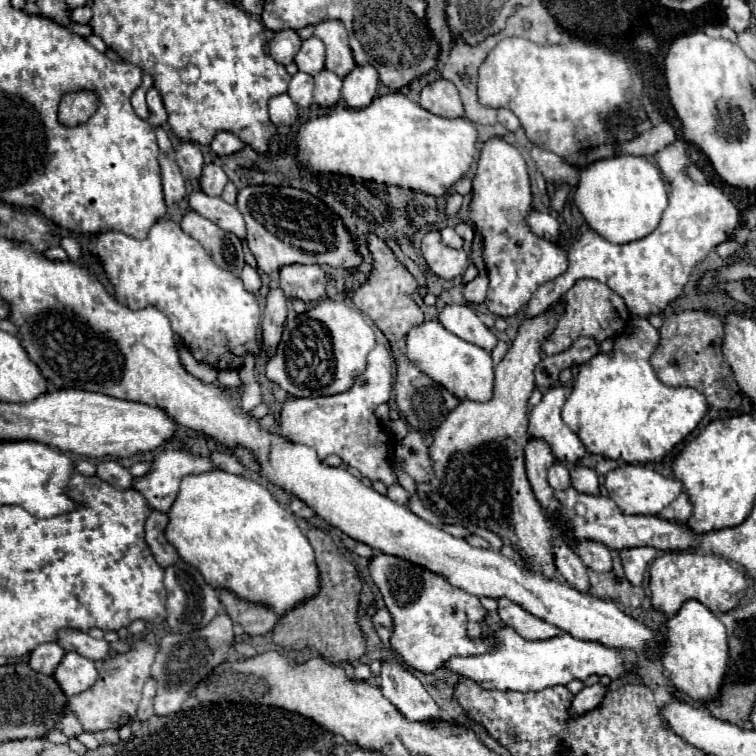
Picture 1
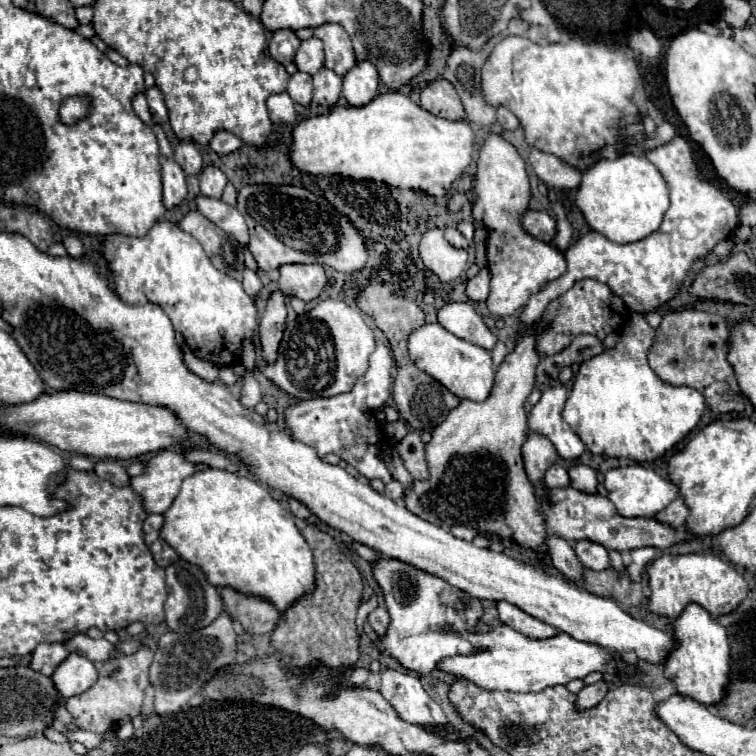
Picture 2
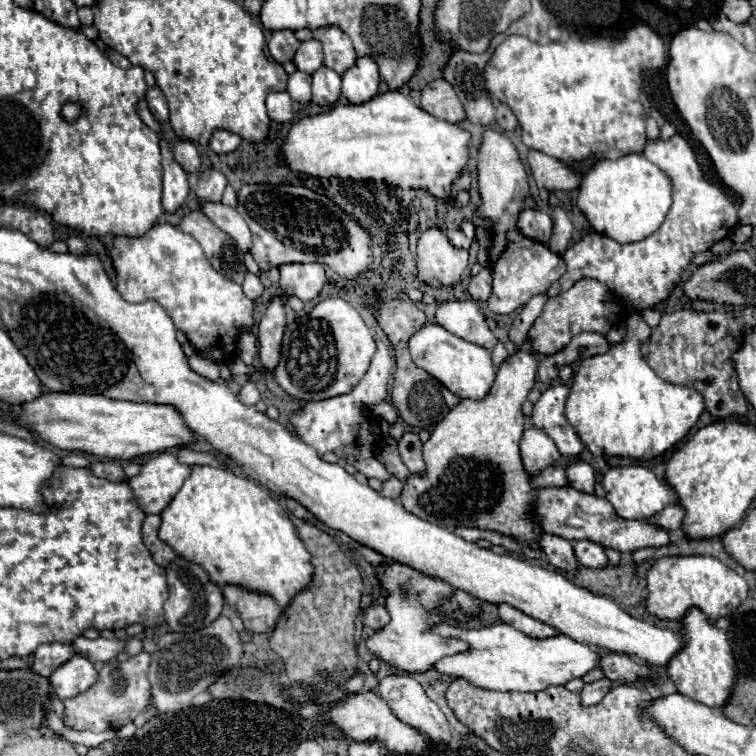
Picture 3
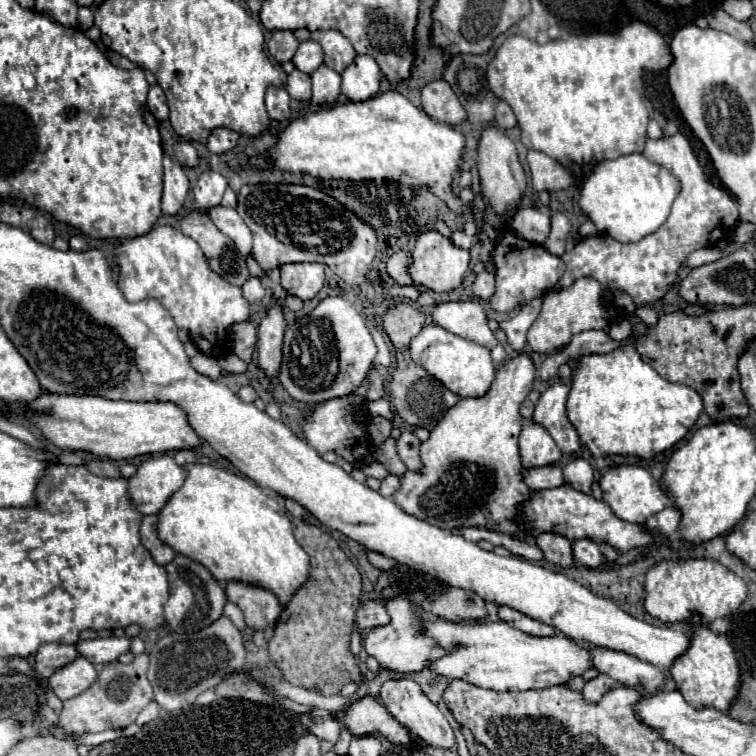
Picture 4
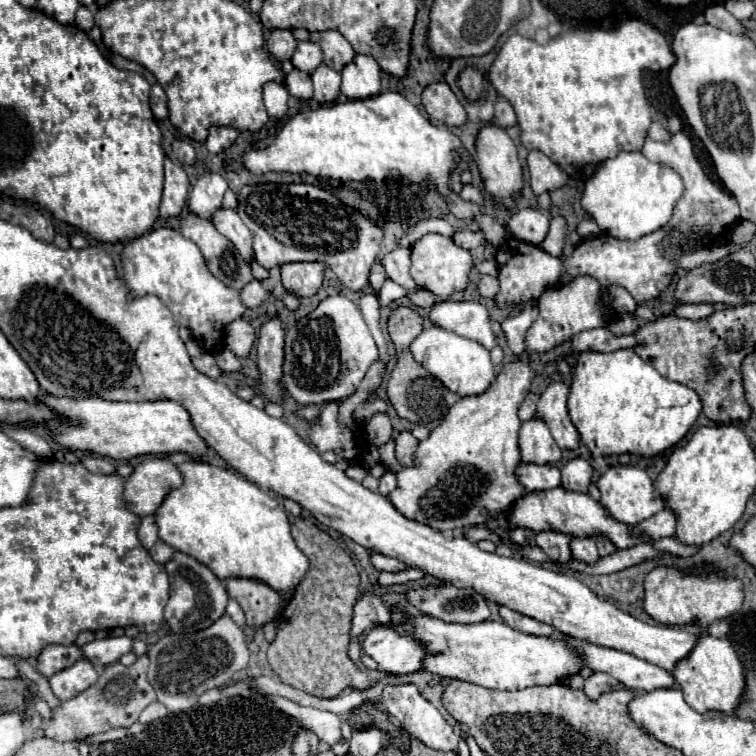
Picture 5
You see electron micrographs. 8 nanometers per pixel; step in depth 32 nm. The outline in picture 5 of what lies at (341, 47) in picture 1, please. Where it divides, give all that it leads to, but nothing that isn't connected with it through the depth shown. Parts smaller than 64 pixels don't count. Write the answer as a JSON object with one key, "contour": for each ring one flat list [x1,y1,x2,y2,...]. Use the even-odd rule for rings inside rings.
{"contour":[[326,30,326,32,312,32,310,40,322,46,324,52,324,64,334,68,336,72,342,72,346,64,350,64,356,56,350,42,338,32,338,30]]}

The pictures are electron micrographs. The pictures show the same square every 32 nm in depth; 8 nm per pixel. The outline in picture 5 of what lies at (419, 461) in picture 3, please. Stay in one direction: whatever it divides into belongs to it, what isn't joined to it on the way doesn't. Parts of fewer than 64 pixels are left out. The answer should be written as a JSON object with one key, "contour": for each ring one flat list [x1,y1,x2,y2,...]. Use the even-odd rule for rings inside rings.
{"contour":[[400,432,396,438,396,456,404,466,414,466,414,452,418,448,418,440,410,432]]}

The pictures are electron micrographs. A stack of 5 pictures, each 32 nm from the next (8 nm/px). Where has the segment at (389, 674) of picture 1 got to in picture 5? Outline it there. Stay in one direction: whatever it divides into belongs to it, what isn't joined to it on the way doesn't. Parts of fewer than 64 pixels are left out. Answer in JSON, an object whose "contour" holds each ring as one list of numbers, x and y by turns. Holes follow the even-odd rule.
{"contour":[[388,684,382,692,382,704,386,706,388,714,400,722,404,730,410,732,410,736,418,738,422,744,444,750,444,752,456,752,458,748,458,736,454,734,452,726,444,720,444,716,438,712,436,706,432,706,414,684]]}

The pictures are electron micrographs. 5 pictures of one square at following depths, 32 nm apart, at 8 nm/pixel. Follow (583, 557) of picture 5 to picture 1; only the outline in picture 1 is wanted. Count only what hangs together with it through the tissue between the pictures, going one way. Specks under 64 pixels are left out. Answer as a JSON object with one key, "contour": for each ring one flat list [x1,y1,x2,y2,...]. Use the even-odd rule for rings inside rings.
{"contour":[[584,540,580,544,578,556,590,570,596,570,596,572,610,572,612,570,612,550,600,542]]}

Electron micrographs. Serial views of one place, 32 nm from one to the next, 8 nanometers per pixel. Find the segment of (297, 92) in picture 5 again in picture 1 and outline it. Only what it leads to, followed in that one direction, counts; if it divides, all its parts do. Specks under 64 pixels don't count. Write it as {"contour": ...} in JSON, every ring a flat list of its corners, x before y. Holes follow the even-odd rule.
{"contour":[[296,72,288,86,288,96,298,106,310,106,312,104,312,90,314,90,314,78,306,72]]}

